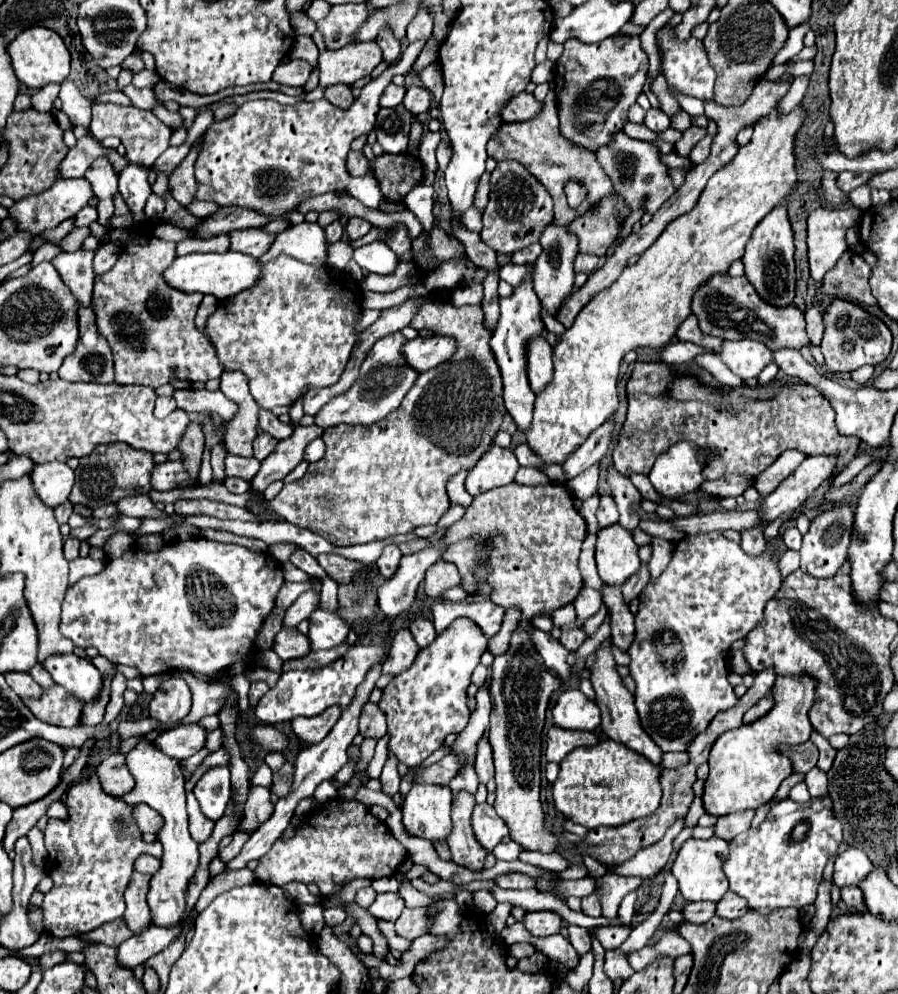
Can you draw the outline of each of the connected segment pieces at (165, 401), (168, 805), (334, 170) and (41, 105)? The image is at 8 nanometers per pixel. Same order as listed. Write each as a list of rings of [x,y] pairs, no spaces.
[[[157,398],[157,402],[155,402],[155,416],[157,416],[157,418],[165,418],[165,416],[169,416],[175,408],[177,408],[177,404],[175,404],[173,398]]]
[[[141,740],[135,746],[135,750],[127,754],[127,768],[135,778],[135,788],[129,794],[125,794],[123,800],[127,804],[145,802],[153,810],[157,810],[165,820],[165,826],[159,834],[159,842],[163,844],[161,868],[151,878],[151,890],[147,894],[147,902],[149,902],[153,924],[159,928],[173,928],[185,916],[187,910],[185,890],[189,888],[189,882],[199,866],[199,848],[187,830],[187,810],[185,810],[185,790],[183,790],[185,778],[179,768],[179,760],[161,754],[149,740]]]
[[[425,40],[411,42],[399,60],[401,68],[391,64],[379,78],[361,88],[361,96],[347,110],[333,106],[327,98],[299,102],[295,106],[283,106],[275,100],[249,100],[233,116],[213,122],[207,128],[205,144],[195,162],[195,198],[211,200],[219,206],[247,206],[275,218],[287,216],[301,200],[325,192],[349,192],[361,204],[377,208],[381,202],[377,180],[349,176],[345,158],[349,144],[373,130],[379,96],[385,86],[395,74],[407,74],[411,70],[423,46]]]
[[[47,84],[39,88],[31,98],[33,98],[33,108],[39,112],[49,112],[53,108],[53,100],[59,94],[59,84]]]

